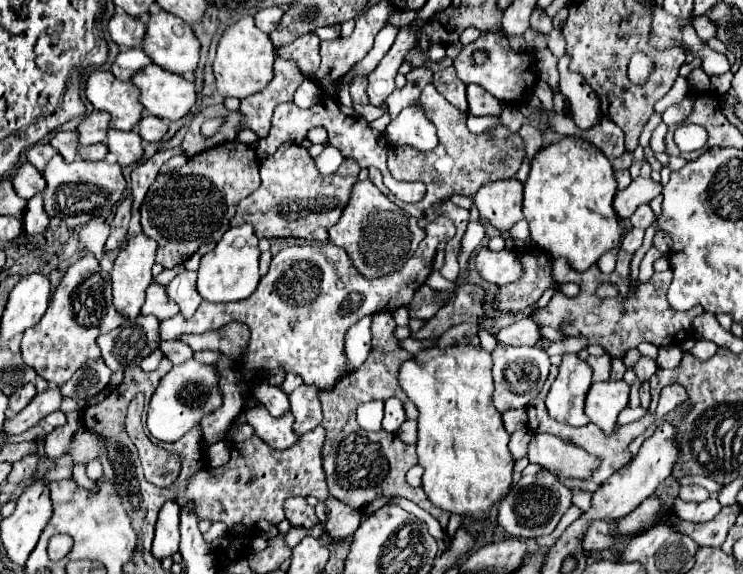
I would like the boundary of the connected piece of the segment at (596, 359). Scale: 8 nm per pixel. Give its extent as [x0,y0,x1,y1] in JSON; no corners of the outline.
[587,354,611,382]

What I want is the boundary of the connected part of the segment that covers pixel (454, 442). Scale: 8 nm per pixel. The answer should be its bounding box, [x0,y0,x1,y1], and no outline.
[399,344,513,520]

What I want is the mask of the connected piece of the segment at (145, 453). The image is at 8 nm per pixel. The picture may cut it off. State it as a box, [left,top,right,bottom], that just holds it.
[127,394,181,488]

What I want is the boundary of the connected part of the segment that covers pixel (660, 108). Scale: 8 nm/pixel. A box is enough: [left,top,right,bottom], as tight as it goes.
[654,76,689,115]

